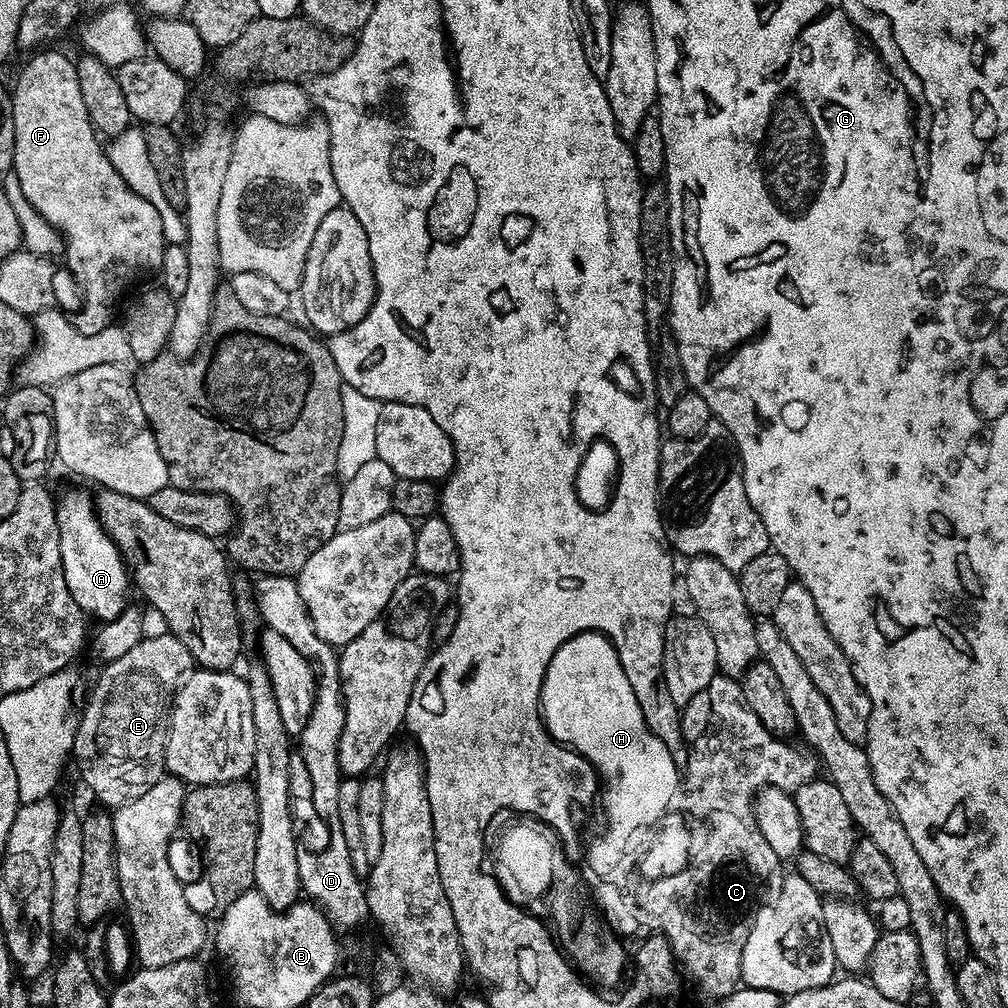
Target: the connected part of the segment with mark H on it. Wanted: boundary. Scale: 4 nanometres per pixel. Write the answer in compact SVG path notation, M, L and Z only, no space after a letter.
M579 632L558 646L540 687L540 714L548 735L589 760L602 781L604 829L588 844L587 871L594 877L628 851L636 822L659 816L675 787L672 761L660 742L645 731L642 708L630 690L616 645L601 632Z

